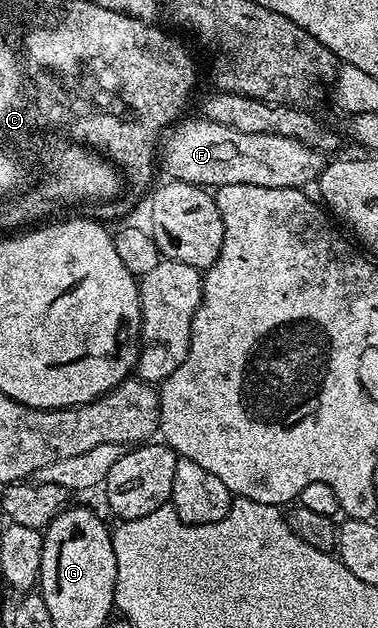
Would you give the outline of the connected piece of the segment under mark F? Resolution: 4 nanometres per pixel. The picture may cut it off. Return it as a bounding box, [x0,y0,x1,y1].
[159,118,326,189]

